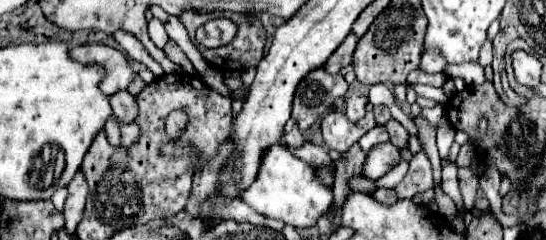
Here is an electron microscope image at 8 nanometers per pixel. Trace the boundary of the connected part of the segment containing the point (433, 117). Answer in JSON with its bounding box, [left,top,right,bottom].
[419,105,445,129]

